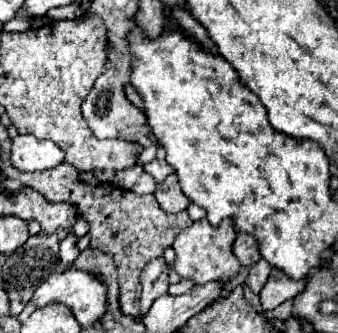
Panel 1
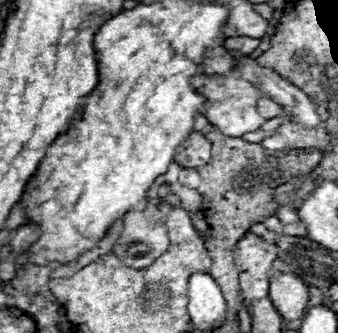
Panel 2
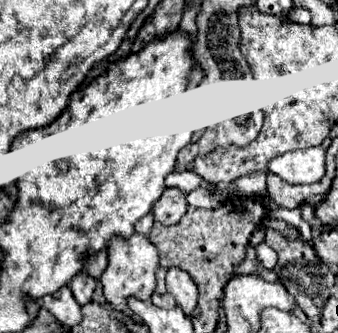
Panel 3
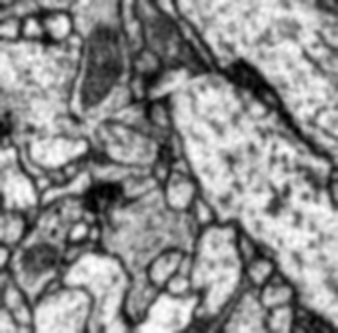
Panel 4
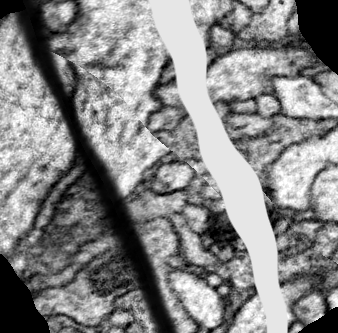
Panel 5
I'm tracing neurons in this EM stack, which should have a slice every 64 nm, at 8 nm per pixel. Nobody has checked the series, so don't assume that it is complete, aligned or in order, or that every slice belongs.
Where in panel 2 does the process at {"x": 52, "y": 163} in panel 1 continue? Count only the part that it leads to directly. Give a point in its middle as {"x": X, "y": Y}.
{"x": 207, "y": 306}

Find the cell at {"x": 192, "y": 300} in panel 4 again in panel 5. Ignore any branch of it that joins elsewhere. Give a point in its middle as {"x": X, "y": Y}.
{"x": 301, "y": 96}

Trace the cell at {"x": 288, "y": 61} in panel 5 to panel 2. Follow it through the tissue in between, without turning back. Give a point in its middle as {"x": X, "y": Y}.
{"x": 231, "y": 105}

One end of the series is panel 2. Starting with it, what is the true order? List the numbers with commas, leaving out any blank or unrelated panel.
2, 1, 3, 4, 5

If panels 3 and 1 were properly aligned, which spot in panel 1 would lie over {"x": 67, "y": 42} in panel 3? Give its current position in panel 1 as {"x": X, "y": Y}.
{"x": 271, "y": 60}

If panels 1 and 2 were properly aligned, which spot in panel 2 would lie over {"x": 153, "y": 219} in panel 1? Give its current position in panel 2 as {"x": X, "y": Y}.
{"x": 224, "y": 163}

